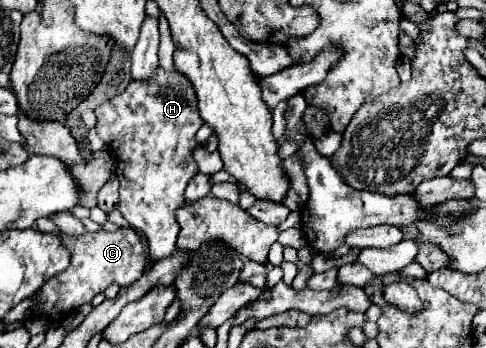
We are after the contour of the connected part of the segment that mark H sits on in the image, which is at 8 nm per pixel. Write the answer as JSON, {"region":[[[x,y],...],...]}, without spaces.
{"region":[[[159,71],[155,81],[149,85],[131,81],[121,95],[99,105],[95,113],[99,119],[97,123],[99,137],[111,147],[111,151],[117,155],[117,161],[119,161],[119,175],[121,175],[119,195],[121,197],[119,197],[117,209],[131,223],[133,229],[145,235],[147,253],[151,261],[169,257],[175,251],[175,241],[179,235],[175,209],[185,203],[183,191],[189,179],[199,171],[191,157],[191,149],[197,145],[195,133],[203,125],[203,119],[199,117],[199,111],[197,111],[197,97],[195,97],[193,85],[189,83],[189,79],[185,79],[185,75],[179,75],[177,71]]]}

